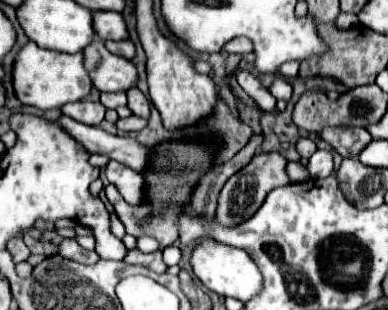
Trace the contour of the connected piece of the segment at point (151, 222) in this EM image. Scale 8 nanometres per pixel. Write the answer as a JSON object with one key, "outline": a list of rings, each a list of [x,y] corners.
{"outline":[[[164,142],[152,148],[150,168],[144,172],[148,192],[146,202],[142,206],[126,204],[112,184],[106,186],[108,200],[114,206],[116,216],[124,224],[126,234],[132,234],[134,238],[152,236],[160,242],[162,248],[172,246],[178,240],[176,214],[190,202],[190,194],[196,182],[212,168],[212,164],[214,164],[214,146],[208,142]]]}

